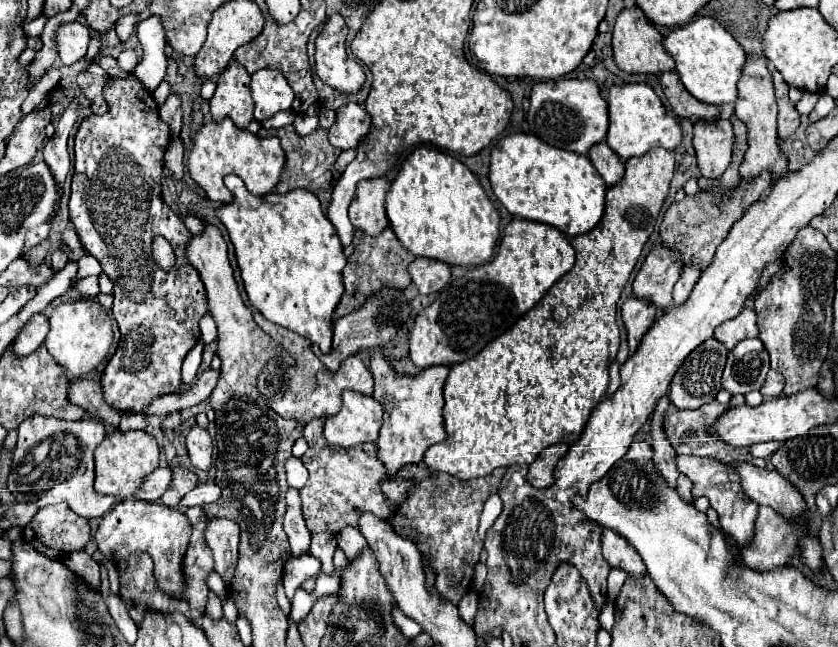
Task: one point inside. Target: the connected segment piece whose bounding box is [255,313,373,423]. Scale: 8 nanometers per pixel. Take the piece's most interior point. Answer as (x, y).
(307, 390)

